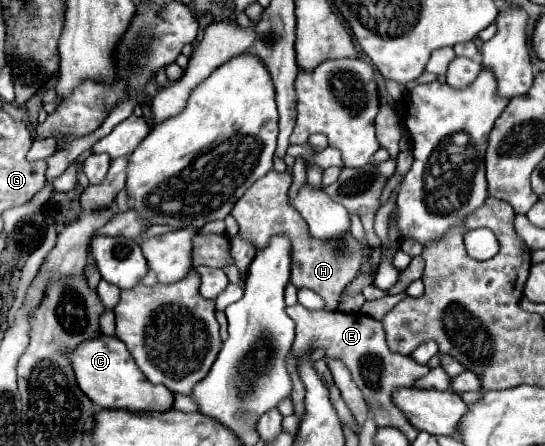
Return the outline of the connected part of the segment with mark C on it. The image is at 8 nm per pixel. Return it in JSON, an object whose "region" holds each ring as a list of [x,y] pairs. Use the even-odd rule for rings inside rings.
{"region":[[[98,336],[82,342],[70,354],[72,368],[80,390],[98,406],[106,410],[122,408],[130,412],[168,412],[174,404],[174,392],[160,384],[152,384],[132,360],[126,344],[112,336]]]}

